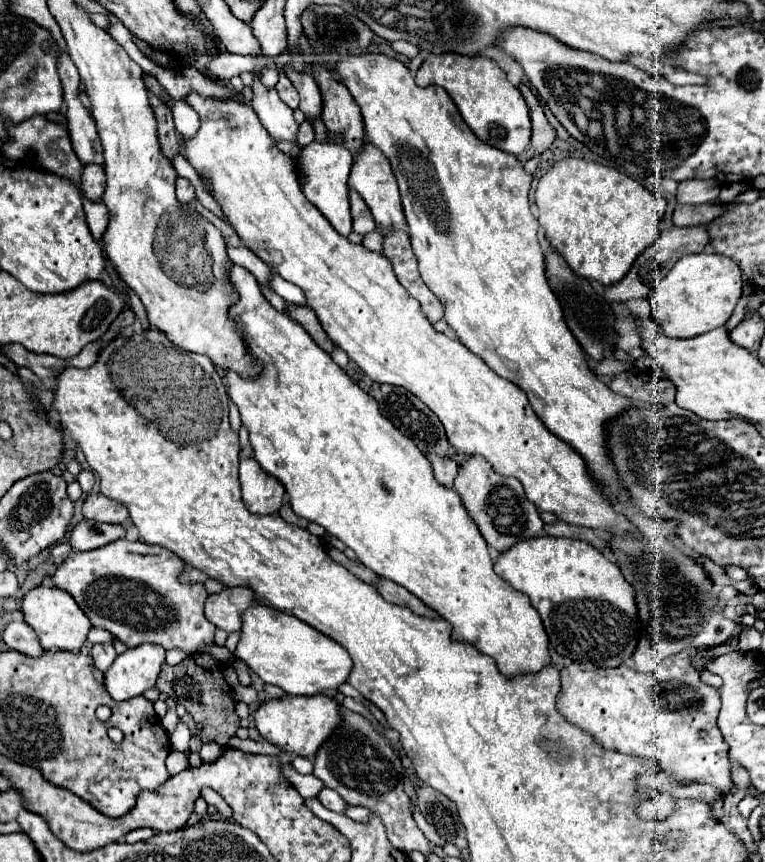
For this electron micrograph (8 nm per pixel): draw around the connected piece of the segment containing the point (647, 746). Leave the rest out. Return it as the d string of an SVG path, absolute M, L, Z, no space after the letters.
M687 653L667 657L655 671L639 673L627 665L615 669L581 669L573 663L561 671L561 691L557 695L559 713L581 731L589 733L597 745L603 749L635 755L649 759L663 773L677 779L681 785L707 783L719 789L723 795L731 793L733 779L727 759L727 745L717 727L719 715L719 695L711 685L699 681L699 671L691 665Z

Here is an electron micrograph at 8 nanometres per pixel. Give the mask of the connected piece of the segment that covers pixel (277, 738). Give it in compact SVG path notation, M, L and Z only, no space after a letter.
M285 695L283 699L265 701L255 713L255 727L269 743L307 759L315 757L323 741L331 737L331 733L339 727L341 721L343 721L341 705L327 695L313 695L313 697Z

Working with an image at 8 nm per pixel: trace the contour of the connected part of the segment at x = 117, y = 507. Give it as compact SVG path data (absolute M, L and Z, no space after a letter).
M93 491L85 499L83 515L85 515L85 519L93 519L93 521L101 521L101 523L113 523L113 525L123 525L129 517L127 509L121 503L115 503L97 491Z

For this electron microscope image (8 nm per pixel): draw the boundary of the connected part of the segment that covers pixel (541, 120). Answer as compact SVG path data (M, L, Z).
M521 83L521 85L519 85L519 91L521 91L521 95L523 95L525 101L527 101L529 115L531 115L531 125L533 125L533 129L531 129L531 147L519 157L519 161L525 163L527 159L537 157L537 155L541 155L545 149L549 149L557 133L555 133L555 129L549 125L549 121L545 119L545 113L543 113L543 109L541 109L539 101L535 99L535 95L529 91L529 87Z

